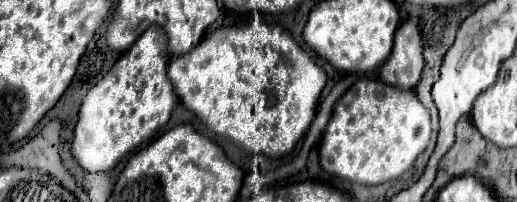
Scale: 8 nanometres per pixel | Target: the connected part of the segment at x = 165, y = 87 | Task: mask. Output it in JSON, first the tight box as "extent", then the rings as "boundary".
{"extent":[72,26,176,172],"boundary":[[[156,26],[148,28],[130,50],[120,56],[112,70],[84,96],[74,128],[72,156],[86,172],[112,170],[124,156],[150,142],[170,120],[176,94],[166,76],[168,58],[164,54],[164,34]]]}

